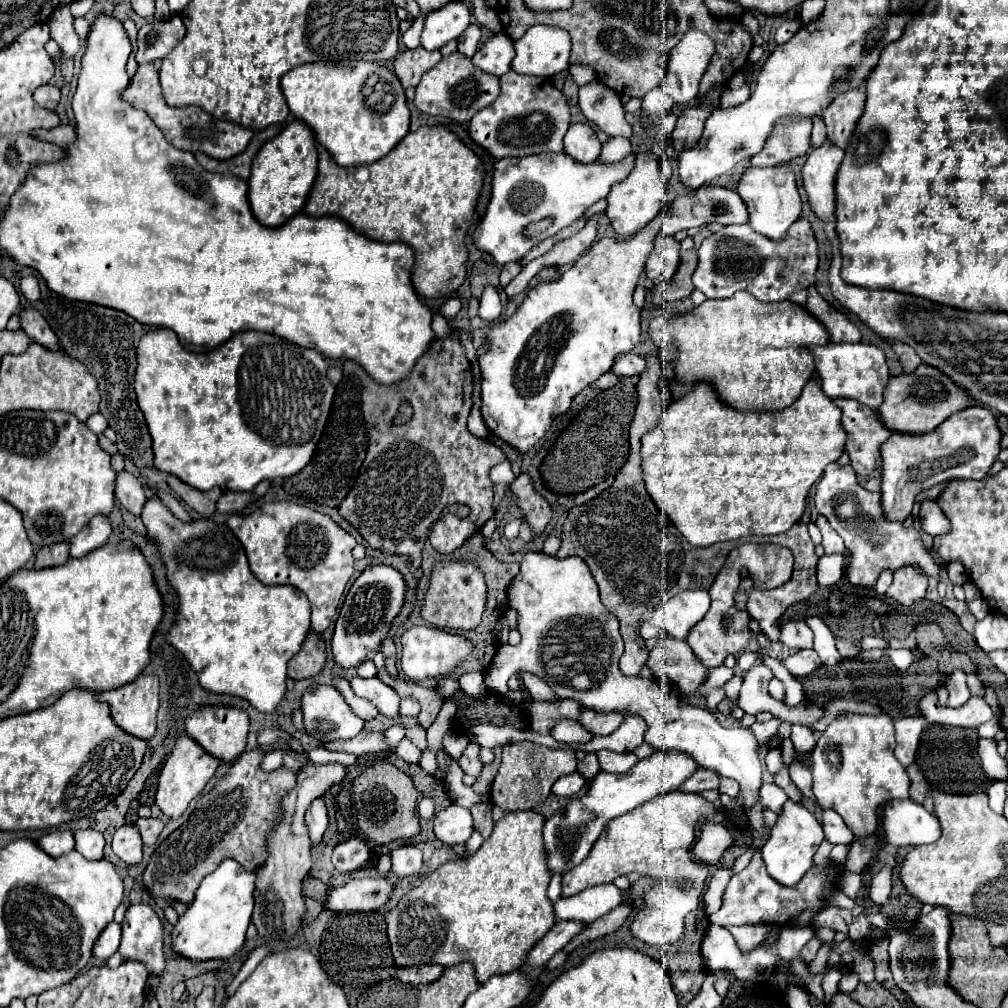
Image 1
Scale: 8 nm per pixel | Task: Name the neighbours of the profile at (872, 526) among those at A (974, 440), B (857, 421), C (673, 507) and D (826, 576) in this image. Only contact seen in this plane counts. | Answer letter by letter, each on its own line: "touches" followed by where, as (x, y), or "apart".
A: touches (884, 511)
B: touches (855, 472)
C: touches (824, 469)
D: touches (844, 566)

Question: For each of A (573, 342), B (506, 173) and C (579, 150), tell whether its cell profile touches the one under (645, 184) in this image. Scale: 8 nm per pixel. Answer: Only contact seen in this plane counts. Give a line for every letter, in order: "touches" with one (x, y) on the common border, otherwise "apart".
A: touches (638, 231)
B: touches (623, 178)
C: apart

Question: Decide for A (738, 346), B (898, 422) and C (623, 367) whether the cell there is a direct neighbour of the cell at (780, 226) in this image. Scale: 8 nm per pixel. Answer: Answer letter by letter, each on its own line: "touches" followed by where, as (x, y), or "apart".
A: apart
B: apart
C: apart

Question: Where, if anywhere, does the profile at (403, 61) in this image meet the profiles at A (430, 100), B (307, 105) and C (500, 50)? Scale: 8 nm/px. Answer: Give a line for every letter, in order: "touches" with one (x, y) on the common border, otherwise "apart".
A: touches (427, 71)
B: touches (398, 78)
C: apart

